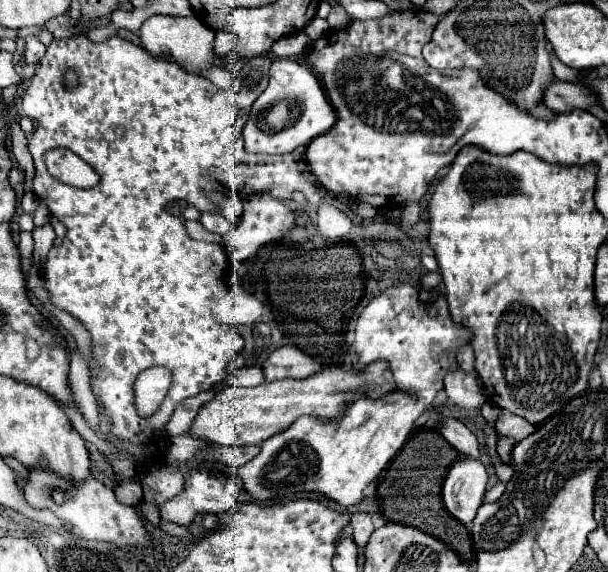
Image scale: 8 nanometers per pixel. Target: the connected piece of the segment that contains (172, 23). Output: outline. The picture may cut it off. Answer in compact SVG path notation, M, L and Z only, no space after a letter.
M151 16L139 30L143 46L153 54L165 54L177 60L179 64L185 64L195 74L199 74L203 68L213 64L213 38L215 32L209 30L199 18L195 16Z

